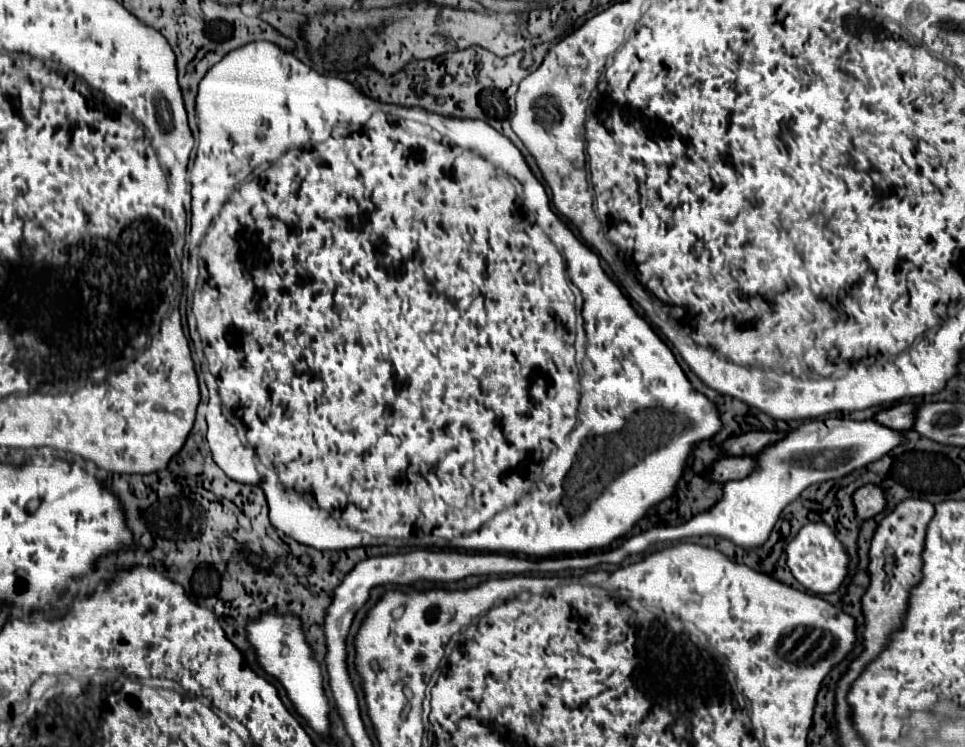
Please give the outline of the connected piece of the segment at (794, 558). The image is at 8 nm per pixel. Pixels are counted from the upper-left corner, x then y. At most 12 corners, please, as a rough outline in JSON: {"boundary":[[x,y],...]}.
{"boundary":[[807,524],[787,566],[809,592],[847,576],[847,554],[827,524]]}

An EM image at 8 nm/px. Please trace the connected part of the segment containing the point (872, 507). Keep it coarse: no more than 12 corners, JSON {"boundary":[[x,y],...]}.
{"boundary":[[879,486],[853,494],[857,518],[869,520],[885,508]]}

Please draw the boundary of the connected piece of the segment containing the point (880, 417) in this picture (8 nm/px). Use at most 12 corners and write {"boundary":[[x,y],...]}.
{"boundary":[[899,404],[873,416],[885,428],[911,430],[913,406]]}

